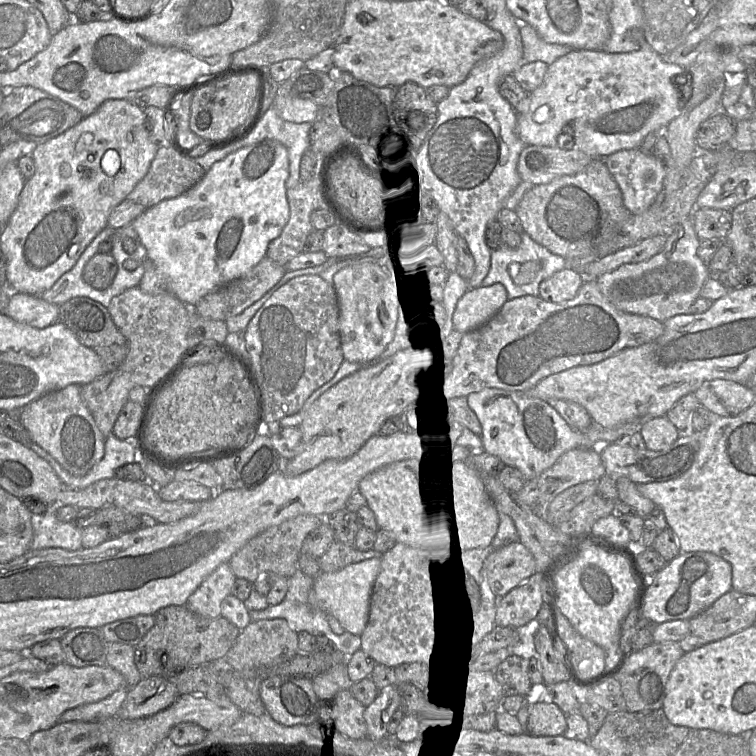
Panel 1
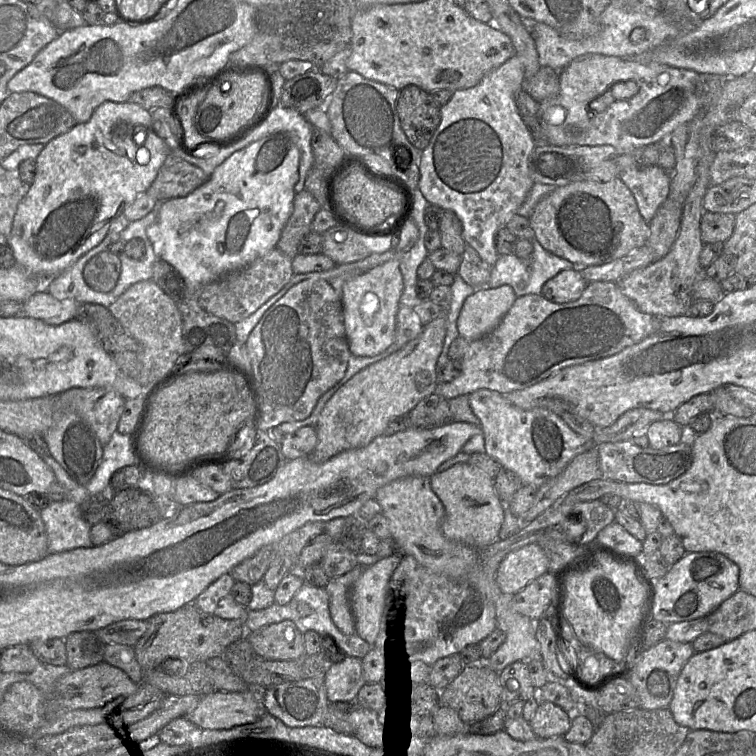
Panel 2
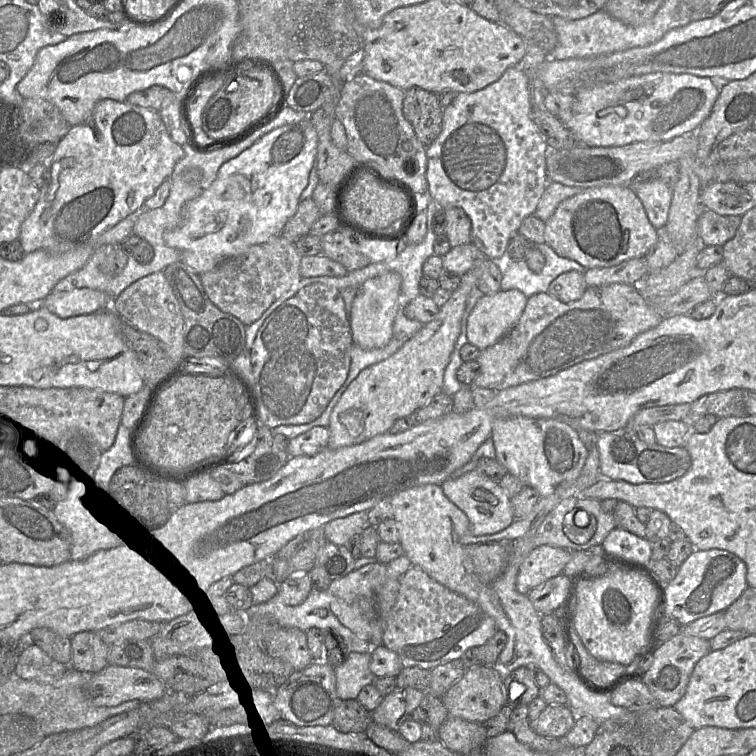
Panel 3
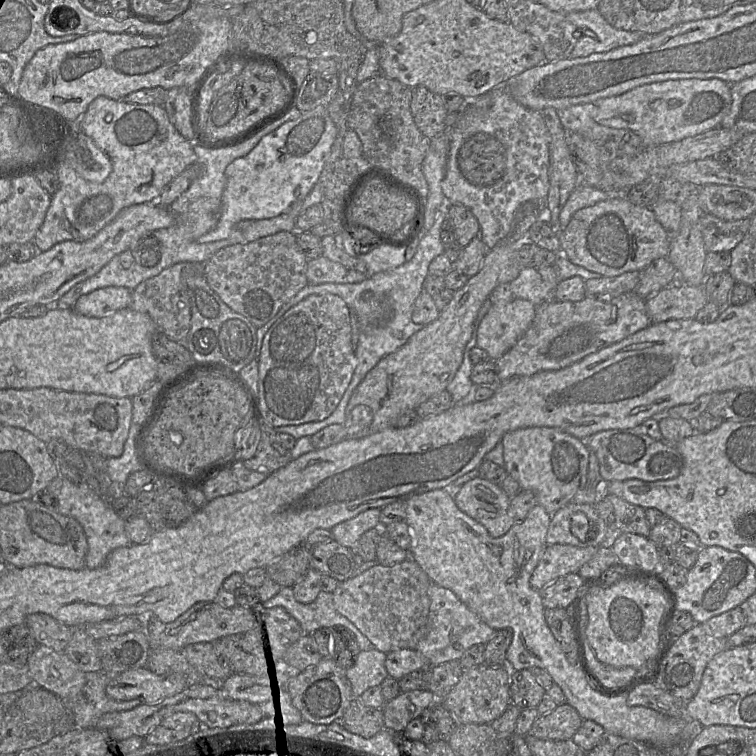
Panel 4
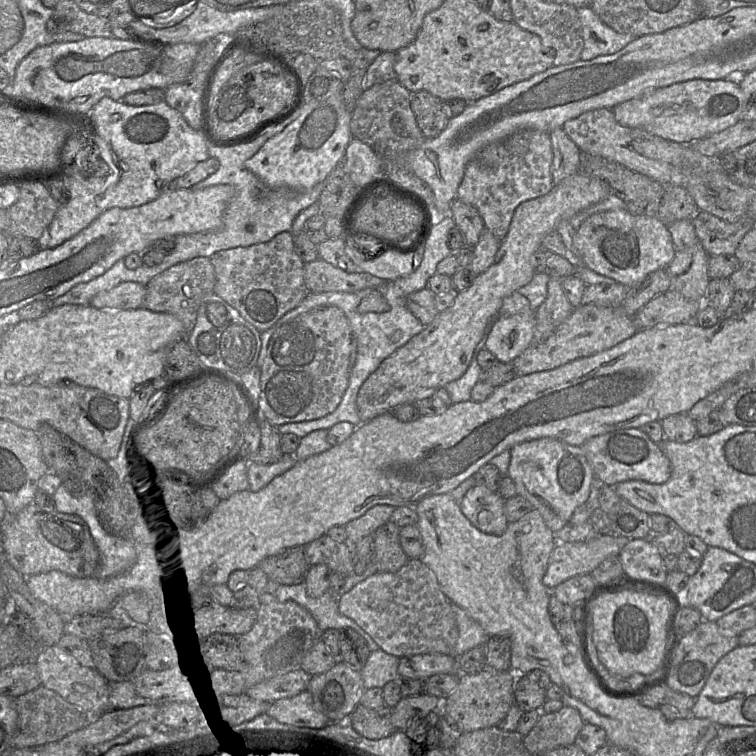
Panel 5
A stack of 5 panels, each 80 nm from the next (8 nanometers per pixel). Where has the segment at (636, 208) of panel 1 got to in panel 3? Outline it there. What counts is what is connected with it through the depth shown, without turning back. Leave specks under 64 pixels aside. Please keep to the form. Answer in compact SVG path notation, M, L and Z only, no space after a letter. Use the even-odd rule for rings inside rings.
M659 179L634 180L629 186L642 202L650 223L656 229L664 227L668 221L672 188Z

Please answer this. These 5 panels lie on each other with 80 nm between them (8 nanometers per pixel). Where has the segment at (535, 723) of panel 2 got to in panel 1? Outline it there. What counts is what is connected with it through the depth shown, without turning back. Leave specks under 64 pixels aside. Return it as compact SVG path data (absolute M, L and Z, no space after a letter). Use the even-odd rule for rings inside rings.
M550 700L530 704L526 732L533 736L561 736L567 729L567 714Z

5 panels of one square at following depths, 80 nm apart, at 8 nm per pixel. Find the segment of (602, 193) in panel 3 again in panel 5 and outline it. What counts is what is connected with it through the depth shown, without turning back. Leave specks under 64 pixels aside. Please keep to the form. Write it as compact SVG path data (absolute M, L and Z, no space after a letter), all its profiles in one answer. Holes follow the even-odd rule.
M627 209L599 212L588 217L576 230L575 246L581 263L576 265L584 265L630 288L642 281L649 273L667 268L676 251L667 225L657 216L632 215Z

